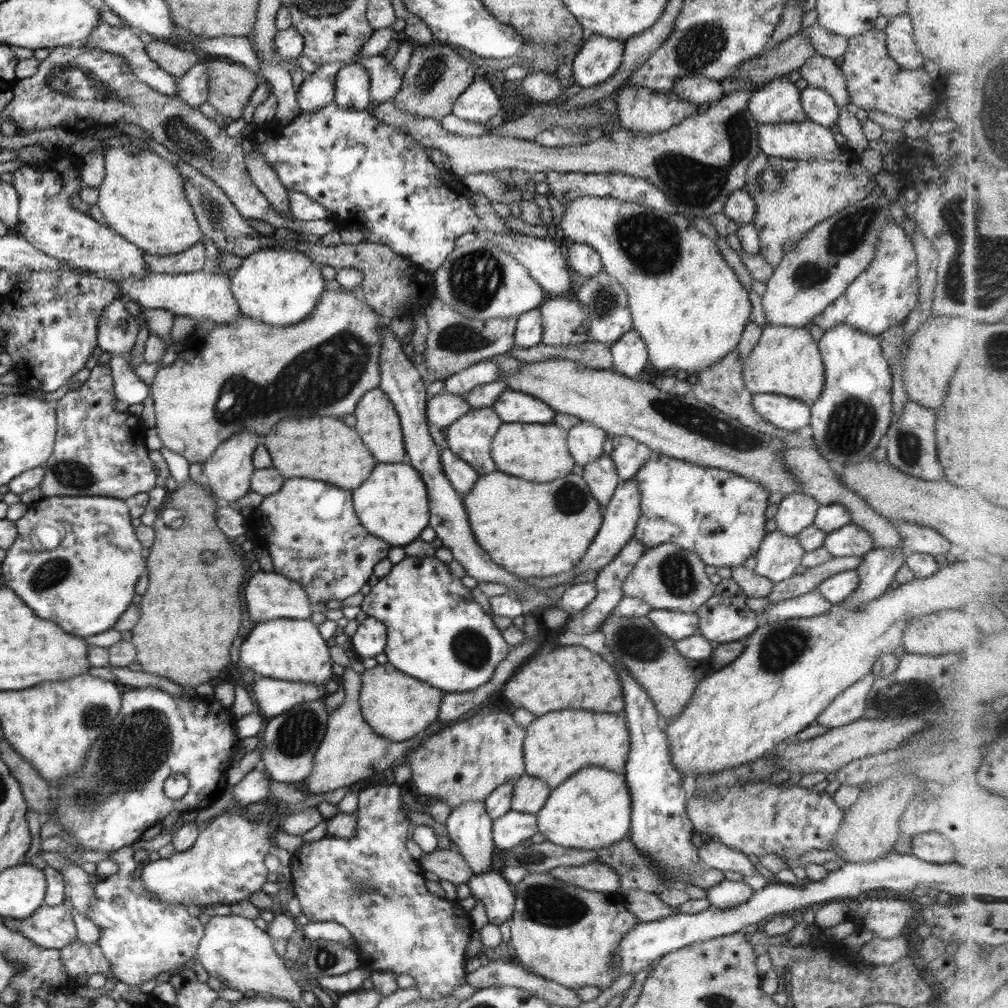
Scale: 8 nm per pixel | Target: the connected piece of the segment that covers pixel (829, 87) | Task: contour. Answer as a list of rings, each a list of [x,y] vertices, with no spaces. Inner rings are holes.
[[[814,55],[800,68],[799,74],[810,87],[821,88],[836,101],[838,108],[846,108],[849,102],[849,94],[843,70],[838,67],[831,58]]]

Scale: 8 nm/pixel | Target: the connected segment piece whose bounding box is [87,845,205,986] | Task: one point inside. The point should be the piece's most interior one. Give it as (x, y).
(142, 936)

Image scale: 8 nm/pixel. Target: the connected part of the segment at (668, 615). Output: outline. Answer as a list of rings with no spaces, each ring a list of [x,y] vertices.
[[[652,609],[647,617],[663,635],[672,640],[684,640],[699,632],[697,613]]]

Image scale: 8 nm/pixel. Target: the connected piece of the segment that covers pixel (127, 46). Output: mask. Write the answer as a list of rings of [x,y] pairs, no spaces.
[[[100,19],[98,20],[98,26],[94,28],[94,32],[90,34],[90,38],[82,45],[82,48],[88,46],[88,48],[110,52],[110,54],[116,54],[116,56],[124,58],[132,69],[132,72],[138,77],[138,80],[149,85],[150,88],[153,88],[160,94],[176,97],[178,92],[177,77],[173,77],[169,72],[162,70],[148,57],[148,53],[146,53],[146,41],[147,38],[142,36],[137,30],[130,29],[128,26],[110,26]]]

